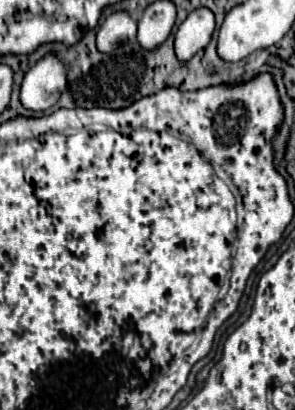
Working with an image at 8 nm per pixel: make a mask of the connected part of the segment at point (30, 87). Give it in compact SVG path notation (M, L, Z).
M46 54L36 66L26 72L20 86L20 102L26 110L44 112L58 102L64 88L66 66L62 66L54 54Z

